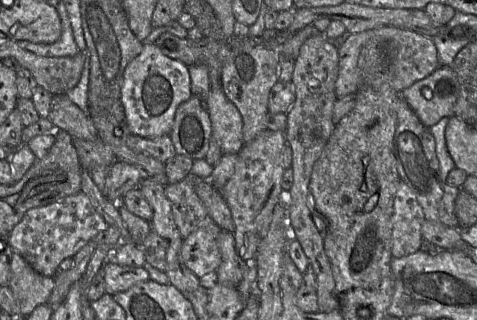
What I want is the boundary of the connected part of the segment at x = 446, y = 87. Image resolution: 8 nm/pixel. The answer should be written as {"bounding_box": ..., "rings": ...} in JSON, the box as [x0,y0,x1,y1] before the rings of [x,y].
{"bounding_box":[401,65,459,127],"rings":[[[439,65],[426,78],[401,91],[407,102],[427,127],[435,125],[443,117],[452,117],[459,93],[459,83],[451,66]]]}

